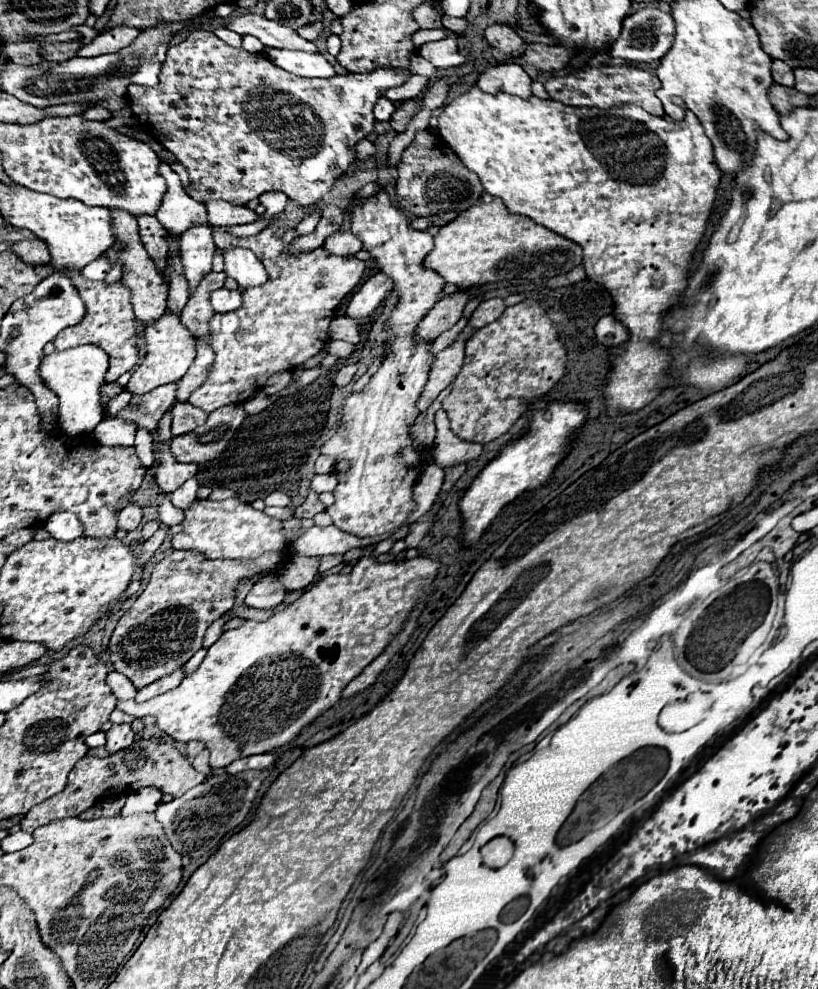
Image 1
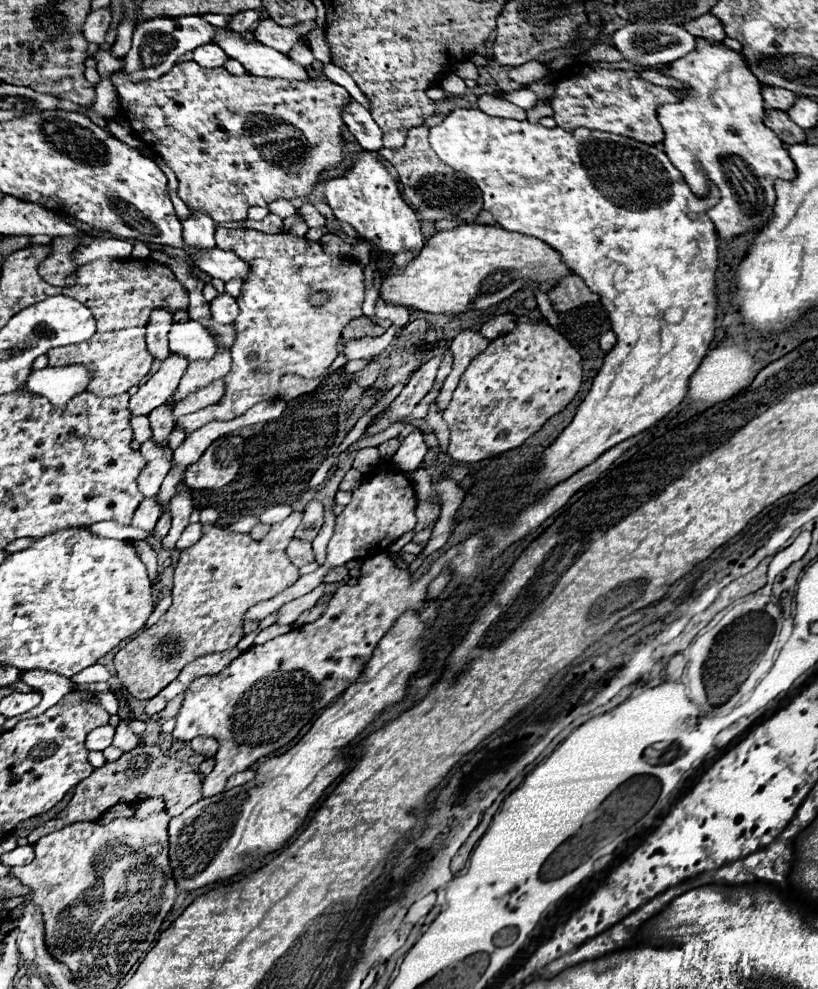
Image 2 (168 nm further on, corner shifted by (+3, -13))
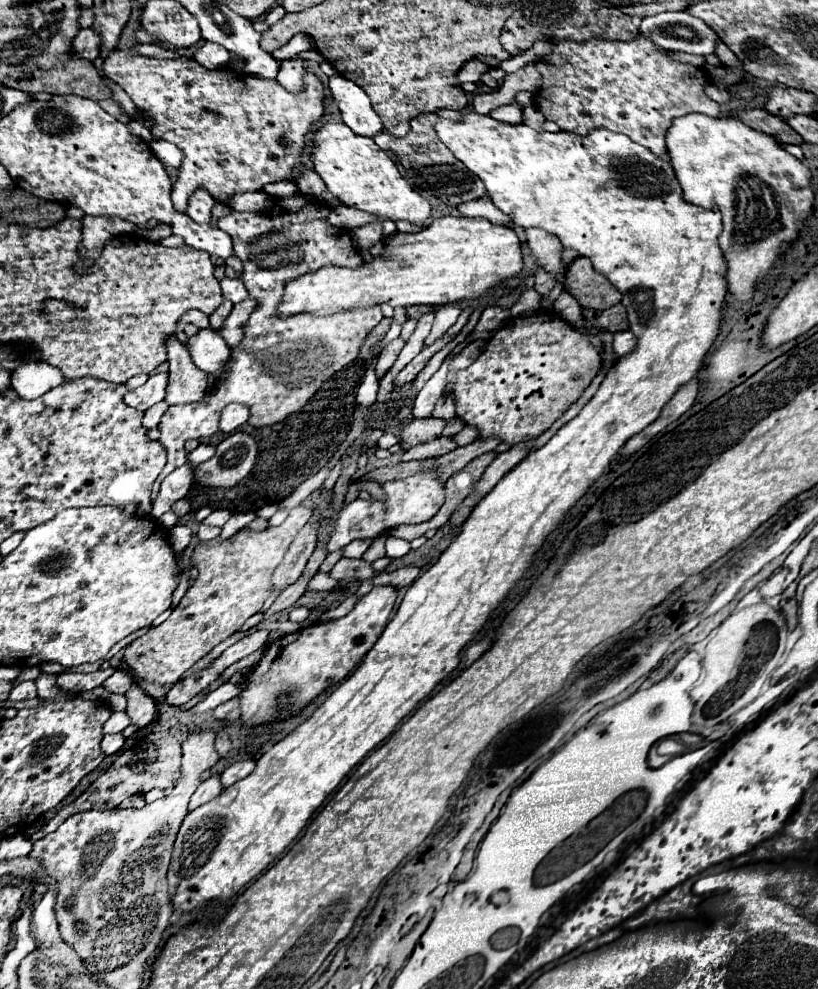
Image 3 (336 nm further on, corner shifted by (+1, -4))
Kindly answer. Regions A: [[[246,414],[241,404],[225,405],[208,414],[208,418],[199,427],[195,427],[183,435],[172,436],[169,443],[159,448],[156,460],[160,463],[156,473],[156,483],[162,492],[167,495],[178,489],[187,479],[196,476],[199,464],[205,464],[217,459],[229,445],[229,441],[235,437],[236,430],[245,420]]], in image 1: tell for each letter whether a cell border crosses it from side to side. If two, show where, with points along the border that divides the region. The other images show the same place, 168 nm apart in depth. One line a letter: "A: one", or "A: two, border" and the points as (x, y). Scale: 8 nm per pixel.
A: two, border (169, 443), (169, 451), (181, 463), (194, 462), (198, 464)

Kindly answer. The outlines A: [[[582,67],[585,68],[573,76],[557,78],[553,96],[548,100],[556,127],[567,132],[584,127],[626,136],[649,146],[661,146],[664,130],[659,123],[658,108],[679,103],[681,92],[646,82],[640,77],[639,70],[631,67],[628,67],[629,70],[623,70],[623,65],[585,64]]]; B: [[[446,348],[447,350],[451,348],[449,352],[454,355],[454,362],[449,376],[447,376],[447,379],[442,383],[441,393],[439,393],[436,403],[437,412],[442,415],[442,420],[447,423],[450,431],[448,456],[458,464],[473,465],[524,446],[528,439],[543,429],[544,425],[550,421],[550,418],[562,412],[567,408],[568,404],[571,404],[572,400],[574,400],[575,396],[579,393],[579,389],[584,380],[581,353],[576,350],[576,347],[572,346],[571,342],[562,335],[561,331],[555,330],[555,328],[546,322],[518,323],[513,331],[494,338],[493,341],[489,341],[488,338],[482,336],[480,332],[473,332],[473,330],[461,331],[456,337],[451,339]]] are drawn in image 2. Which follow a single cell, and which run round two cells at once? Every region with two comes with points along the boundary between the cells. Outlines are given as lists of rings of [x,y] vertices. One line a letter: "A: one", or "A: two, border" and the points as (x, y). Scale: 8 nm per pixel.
A: one
B: two, border (490, 341), (460, 375), (457, 384), (453, 388), (450, 401), (442, 414)

